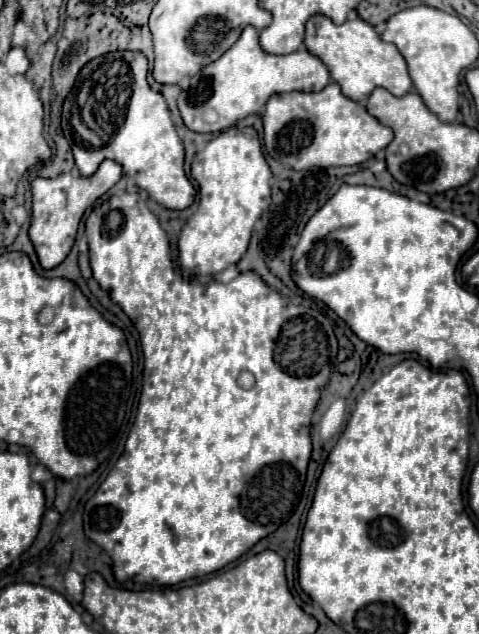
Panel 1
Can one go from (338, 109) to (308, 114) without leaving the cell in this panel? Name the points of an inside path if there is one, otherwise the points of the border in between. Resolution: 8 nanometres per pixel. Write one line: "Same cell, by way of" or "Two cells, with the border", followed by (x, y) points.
Same cell, by way of (323, 108)

